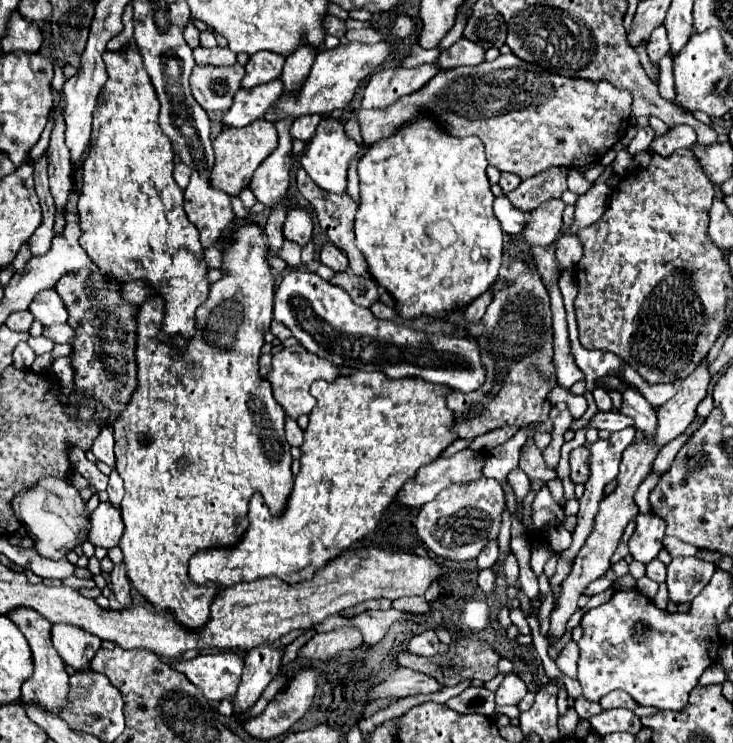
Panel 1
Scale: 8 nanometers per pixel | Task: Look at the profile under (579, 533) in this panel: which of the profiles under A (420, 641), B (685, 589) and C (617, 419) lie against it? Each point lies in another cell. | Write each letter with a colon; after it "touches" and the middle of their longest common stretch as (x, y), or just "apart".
A: apart
B: apart
C: touches (623, 428)

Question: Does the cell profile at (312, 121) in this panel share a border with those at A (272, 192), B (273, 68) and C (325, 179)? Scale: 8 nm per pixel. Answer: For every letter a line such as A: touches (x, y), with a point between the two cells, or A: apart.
A: touches (289, 130)
B: apart
C: touches (315, 130)

